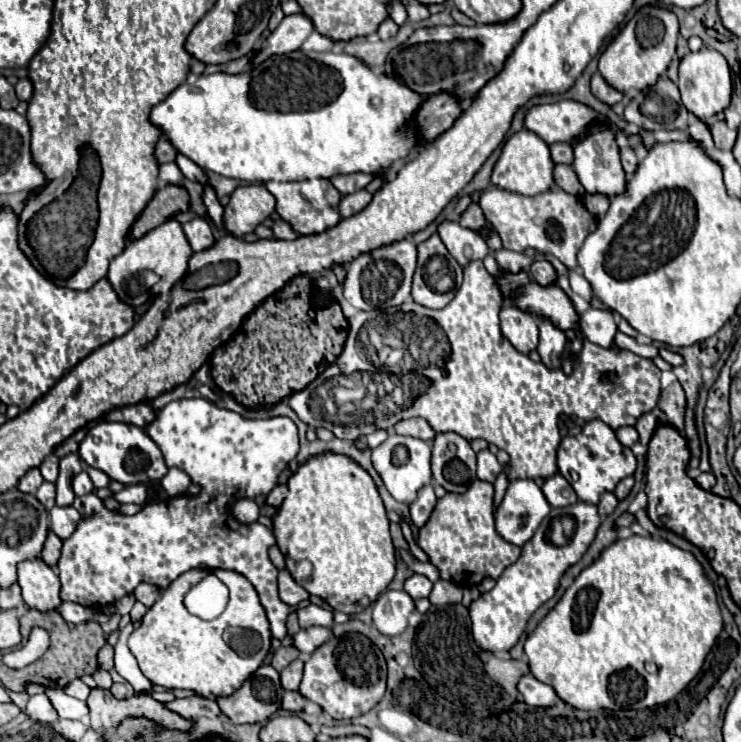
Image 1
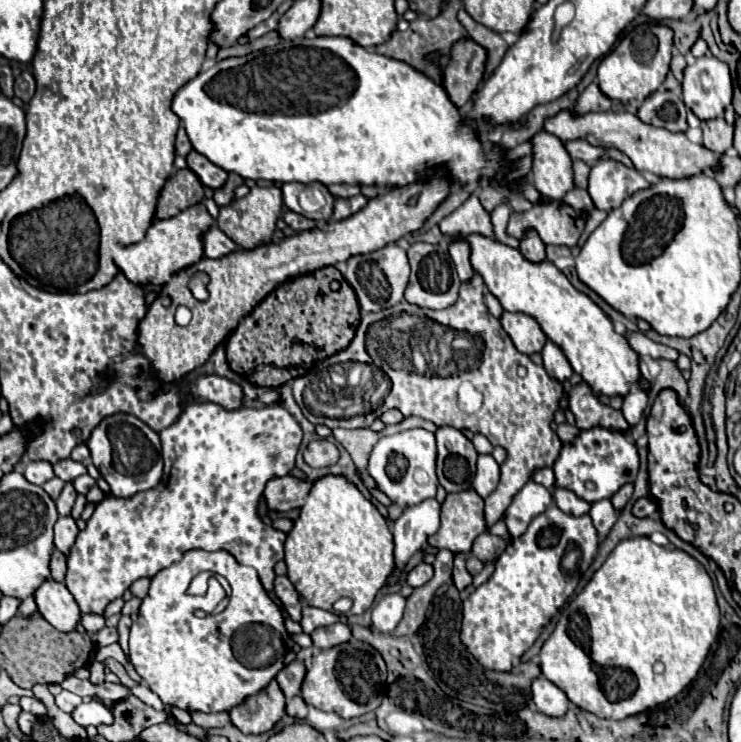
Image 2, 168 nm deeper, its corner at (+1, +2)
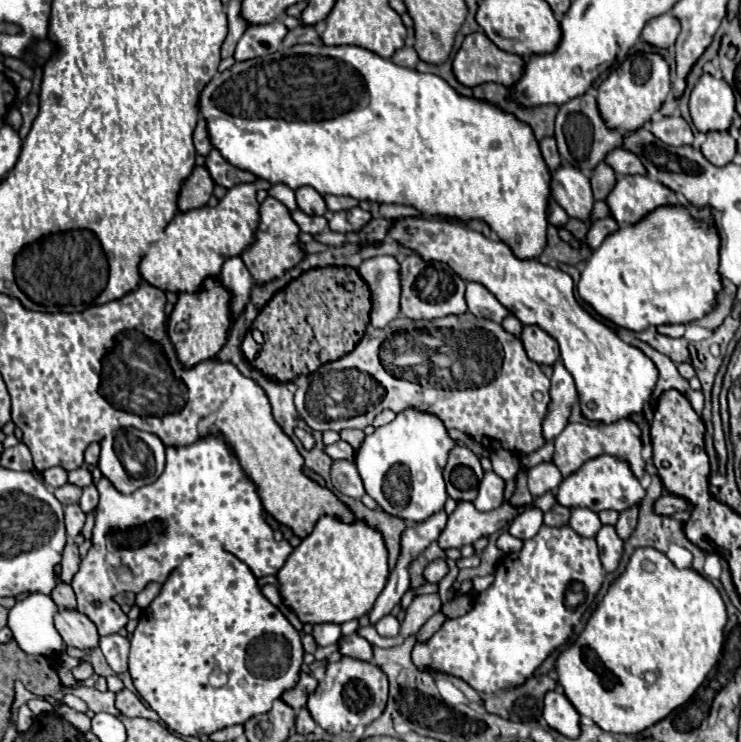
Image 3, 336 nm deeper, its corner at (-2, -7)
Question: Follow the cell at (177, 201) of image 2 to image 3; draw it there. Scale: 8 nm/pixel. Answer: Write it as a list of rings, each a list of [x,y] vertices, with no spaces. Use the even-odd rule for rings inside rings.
[[[194,167],[192,175],[184,181],[182,191],[178,195],[178,209],[186,213],[192,209],[204,207],[212,195],[212,189],[214,189],[214,183],[208,171],[204,171],[204,167]]]

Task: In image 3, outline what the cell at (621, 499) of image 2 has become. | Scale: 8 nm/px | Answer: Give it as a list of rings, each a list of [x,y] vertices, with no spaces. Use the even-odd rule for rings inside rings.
[[[632,505],[620,513],[620,517],[616,521],[616,533],[620,535],[620,539],[628,539],[628,535],[636,527],[636,519],[638,519],[638,507],[636,505]]]

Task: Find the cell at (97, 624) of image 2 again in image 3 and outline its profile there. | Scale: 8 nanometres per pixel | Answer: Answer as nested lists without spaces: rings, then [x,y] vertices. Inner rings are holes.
[[[114,633],[100,637],[100,649],[108,661],[108,665],[114,669],[114,673],[124,673],[128,671],[128,649],[130,643],[126,637]]]

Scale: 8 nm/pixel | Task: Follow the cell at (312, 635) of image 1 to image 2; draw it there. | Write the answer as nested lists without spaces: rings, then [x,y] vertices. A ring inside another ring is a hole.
[[[337,622],[329,628],[315,630],[311,636],[313,636],[313,644],[317,648],[333,648],[333,646],[339,646],[339,644],[351,640],[351,628],[347,624]]]

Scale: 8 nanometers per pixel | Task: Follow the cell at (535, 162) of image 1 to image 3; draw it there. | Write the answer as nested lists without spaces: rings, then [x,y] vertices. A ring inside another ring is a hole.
[[[560,165],[556,171],[552,171],[550,181],[550,197],[566,209],[570,217],[578,217],[584,223],[590,223],[588,213],[592,209],[592,189],[588,177],[570,165]]]

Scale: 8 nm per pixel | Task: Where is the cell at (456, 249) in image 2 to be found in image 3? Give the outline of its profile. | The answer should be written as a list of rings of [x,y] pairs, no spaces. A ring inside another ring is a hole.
[[[470,281],[466,285],[466,303],[468,303],[468,311],[476,317],[484,317],[484,319],[492,319],[496,323],[502,323],[502,319],[508,313],[508,309],[504,309],[498,299],[480,283]]]

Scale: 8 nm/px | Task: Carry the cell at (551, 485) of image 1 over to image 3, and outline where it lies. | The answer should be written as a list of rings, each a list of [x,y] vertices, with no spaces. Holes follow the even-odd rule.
[[[572,507],[570,509],[570,527],[582,537],[596,537],[596,531],[600,531],[602,523],[600,523],[600,517],[592,509]]]

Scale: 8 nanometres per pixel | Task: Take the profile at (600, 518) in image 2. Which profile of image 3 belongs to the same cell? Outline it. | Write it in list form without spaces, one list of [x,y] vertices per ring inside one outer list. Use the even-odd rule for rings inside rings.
[[[602,525],[602,529],[596,535],[602,567],[606,573],[612,573],[618,567],[620,555],[622,555],[622,539],[618,537],[614,525]]]

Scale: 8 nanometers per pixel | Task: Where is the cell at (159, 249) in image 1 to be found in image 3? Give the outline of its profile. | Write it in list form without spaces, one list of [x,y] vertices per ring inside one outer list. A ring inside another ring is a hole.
[[[262,181],[238,183],[220,199],[216,207],[200,207],[178,213],[166,227],[164,239],[152,245],[140,261],[140,277],[152,287],[172,293],[198,291],[206,277],[218,277],[220,267],[228,255],[240,255],[254,239],[258,227],[258,201],[256,191],[268,189]]]

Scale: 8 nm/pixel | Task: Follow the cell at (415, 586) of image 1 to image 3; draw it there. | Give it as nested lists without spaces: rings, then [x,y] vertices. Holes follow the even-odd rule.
[[[436,559],[436,561],[432,561],[432,563],[424,569],[424,579],[426,579],[428,583],[440,583],[446,573],[448,573],[446,561],[444,561],[444,559]]]

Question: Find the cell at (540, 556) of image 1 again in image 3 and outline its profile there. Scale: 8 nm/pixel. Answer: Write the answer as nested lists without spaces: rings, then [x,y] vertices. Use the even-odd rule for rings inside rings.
[[[542,525],[540,531],[524,541],[524,547],[518,553],[506,555],[494,573],[494,583],[482,591],[474,603],[474,607],[458,619],[446,621],[440,631],[426,643],[416,643],[412,649],[412,661],[424,671],[426,667],[440,669],[448,675],[464,679],[470,687],[474,687],[478,693],[498,693],[510,685],[520,685],[524,679],[528,679],[534,669],[560,645],[566,643],[572,627],[580,621],[584,609],[570,609],[564,601],[564,593],[572,581],[580,581],[586,589],[588,601],[594,599],[598,593],[604,569],[600,563],[598,547],[594,539],[586,539],[578,535],[572,527],[548,527]]]

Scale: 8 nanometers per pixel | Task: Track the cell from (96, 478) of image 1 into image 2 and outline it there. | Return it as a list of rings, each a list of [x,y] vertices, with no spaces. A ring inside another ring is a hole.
[[[71,458],[53,464],[53,468],[55,468],[55,476],[59,476],[59,478],[65,480],[65,482],[71,482],[71,480],[75,480],[77,476],[81,476],[81,474],[87,472],[85,464],[81,464],[81,462],[73,462]]]

